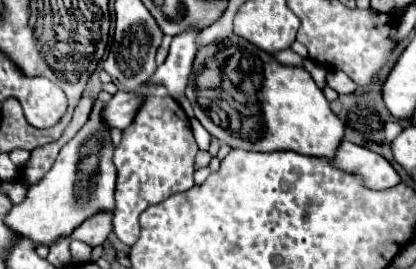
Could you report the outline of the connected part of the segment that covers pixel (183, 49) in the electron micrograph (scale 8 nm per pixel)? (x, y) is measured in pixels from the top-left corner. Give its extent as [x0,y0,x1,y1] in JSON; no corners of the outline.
[147,29,201,99]

